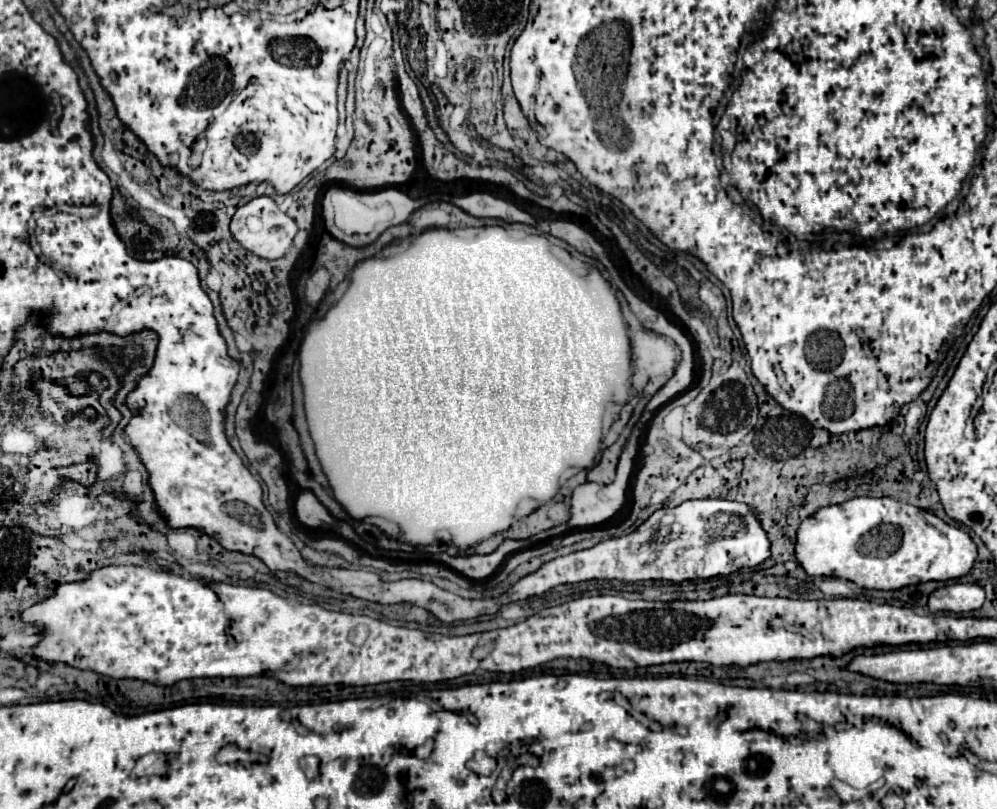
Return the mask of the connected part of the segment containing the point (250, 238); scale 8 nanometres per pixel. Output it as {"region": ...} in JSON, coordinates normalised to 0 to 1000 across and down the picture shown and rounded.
{"region":[[[259,242],[237,260],[237,265],[233,267],[233,274],[231,274],[231,287],[233,287],[235,297],[249,311],[253,311],[261,319],[277,321],[289,311],[289,307],[299,287],[299,279],[289,265],[285,265],[277,255],[277,250],[271,242]]]}

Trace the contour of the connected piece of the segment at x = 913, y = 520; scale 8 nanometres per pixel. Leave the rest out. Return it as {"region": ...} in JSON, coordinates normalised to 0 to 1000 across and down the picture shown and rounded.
{"region":[[[855,616],[847,623],[839,623],[839,625],[828,625],[828,628],[822,628],[818,635],[814,635],[812,640],[808,640],[802,653],[800,653],[800,670],[798,670],[798,690],[800,695],[804,697],[804,702],[812,710],[812,712],[839,712],[839,714],[847,714],[847,717],[855,717],[859,724],[863,727],[869,727],[869,729],[901,729],[905,724],[913,724],[913,722],[923,722],[923,719],[933,719],[933,717],[943,717],[943,719],[949,719],[949,717],[959,717],[963,712],[969,712],[975,700],[977,700],[977,692],[981,687],[981,677],[979,672],[975,670],[973,660],[963,655],[961,650],[955,650],[955,648],[949,648],[947,643],[943,643],[941,638],[929,633],[929,630],[923,630],[915,623],[909,623],[909,621],[903,621],[903,618],[897,618],[897,616]]]}

